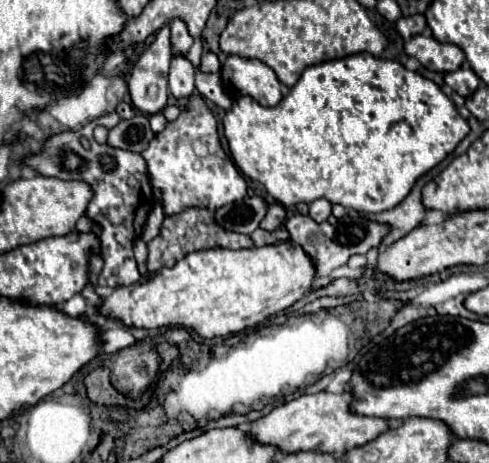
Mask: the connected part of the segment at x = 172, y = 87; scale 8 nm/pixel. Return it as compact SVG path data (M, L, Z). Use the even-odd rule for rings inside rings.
M185 56L171 58L169 92L179 98L189 98L195 92L195 68Z

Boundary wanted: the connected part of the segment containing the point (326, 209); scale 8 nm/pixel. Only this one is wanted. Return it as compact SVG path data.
M319 198L319 200L311 202L309 204L309 216L315 222L325 222L331 216L331 202L325 200L325 198Z

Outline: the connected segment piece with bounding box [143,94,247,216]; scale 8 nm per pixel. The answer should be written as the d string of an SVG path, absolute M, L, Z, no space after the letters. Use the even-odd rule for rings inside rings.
M191 96L189 98L189 110L183 110L179 114L177 120L169 122L165 126L163 132L159 132L153 142L149 144L149 148L143 152L143 158L149 166L149 176L151 176L151 186L159 188L163 192L163 210L167 216L179 214L181 210L187 208L207 208L207 210L217 210L229 202L241 200L247 194L247 182L245 178L239 174L237 166L227 158L227 154L223 152L221 144L219 144L219 136L217 136L217 122L211 114L211 110L207 108L207 104L203 102L201 96Z

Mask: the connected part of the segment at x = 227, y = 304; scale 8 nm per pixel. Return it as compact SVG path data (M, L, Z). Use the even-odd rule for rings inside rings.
M281 242L277 246L263 248L247 248L247 250L227 250L227 248L211 248L197 250L175 262L173 268L161 268L155 274L147 274L141 284L133 286L117 286L113 294L105 296L99 314L121 320L125 326L135 328L161 328L161 326L183 326L195 330L201 338L215 338L241 332L255 324L265 322L271 314L277 314L299 298L303 298L315 280L315 266L311 258L293 242Z

